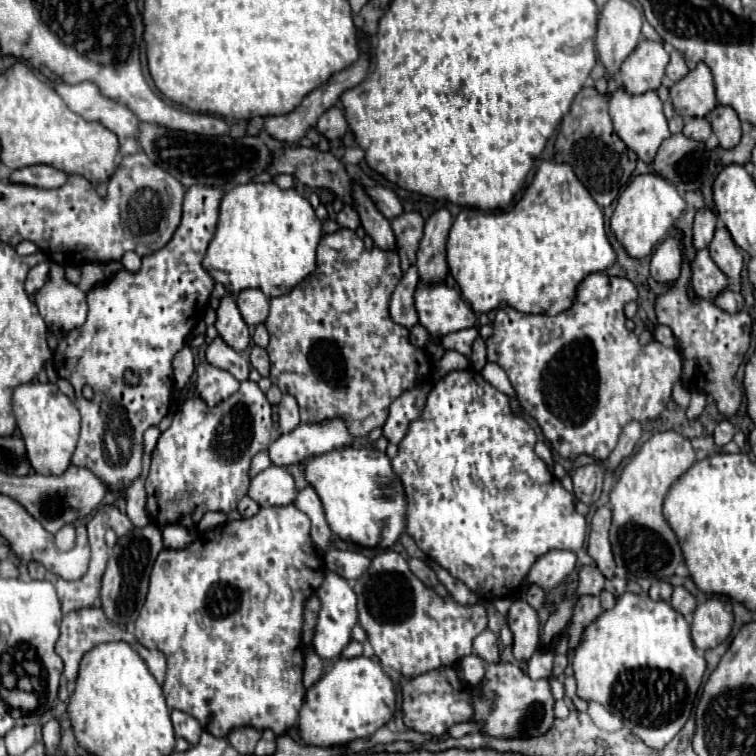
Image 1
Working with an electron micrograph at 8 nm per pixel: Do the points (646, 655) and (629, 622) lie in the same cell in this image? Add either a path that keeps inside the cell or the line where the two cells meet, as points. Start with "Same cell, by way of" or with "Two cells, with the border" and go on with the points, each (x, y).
Same cell, by way of (642, 628)

